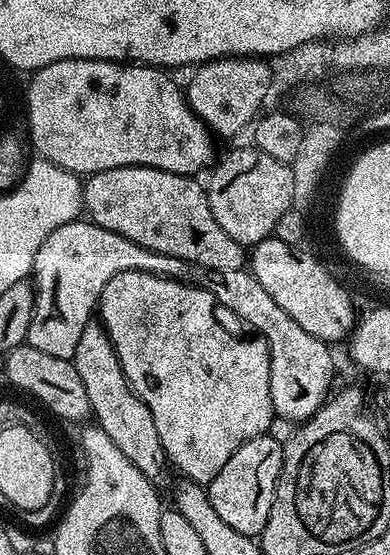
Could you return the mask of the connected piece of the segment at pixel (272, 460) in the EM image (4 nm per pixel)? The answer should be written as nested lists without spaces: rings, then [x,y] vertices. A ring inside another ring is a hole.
[[[273,434],[256,436],[249,440],[223,466],[223,470],[207,486],[211,502],[220,518],[241,534],[260,537],[267,526],[273,502],[279,491],[279,481],[285,467],[285,448]]]

